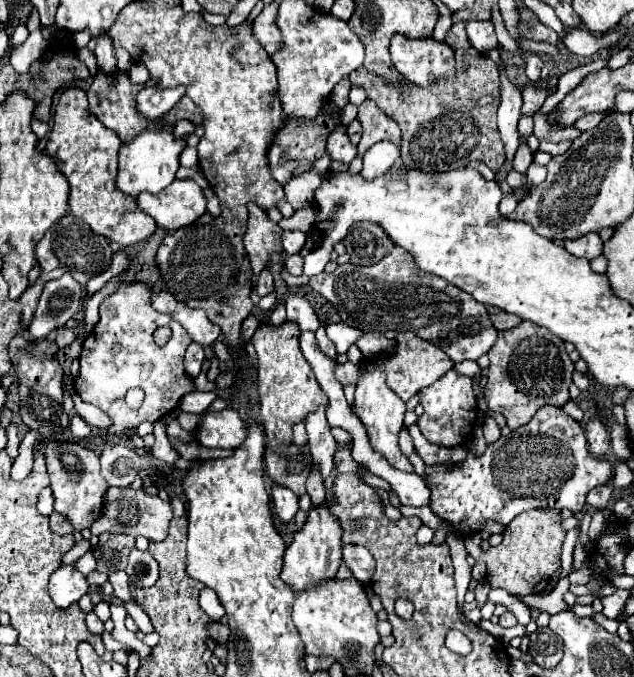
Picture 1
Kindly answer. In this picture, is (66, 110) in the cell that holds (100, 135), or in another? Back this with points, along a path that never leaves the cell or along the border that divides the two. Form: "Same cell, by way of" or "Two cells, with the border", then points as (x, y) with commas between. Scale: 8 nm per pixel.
Same cell, by way of (94, 129)

